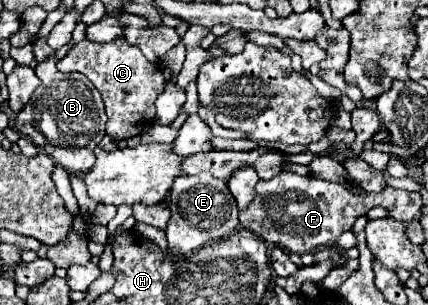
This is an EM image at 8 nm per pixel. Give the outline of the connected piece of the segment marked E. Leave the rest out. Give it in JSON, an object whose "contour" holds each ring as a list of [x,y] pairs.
{"contour":[[[201,172],[197,176],[179,176],[173,182],[173,192],[171,192],[171,220],[167,226],[167,242],[171,250],[181,252],[183,256],[189,256],[191,252],[197,252],[209,242],[221,240],[231,236],[237,226],[237,214],[239,208],[233,200],[233,194],[225,186],[225,182],[209,176],[207,172]]]}

